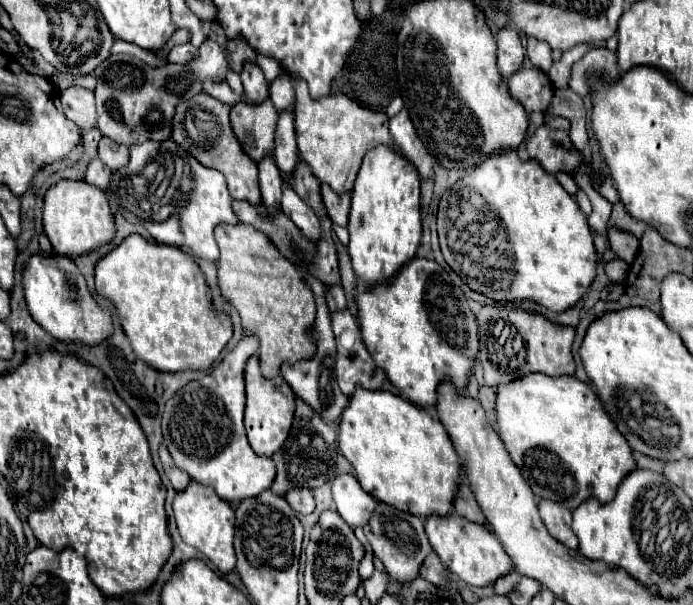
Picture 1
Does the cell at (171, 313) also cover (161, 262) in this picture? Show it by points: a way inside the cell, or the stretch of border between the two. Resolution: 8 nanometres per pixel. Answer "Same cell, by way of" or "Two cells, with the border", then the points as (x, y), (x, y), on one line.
Same cell, by way of (168, 288)

